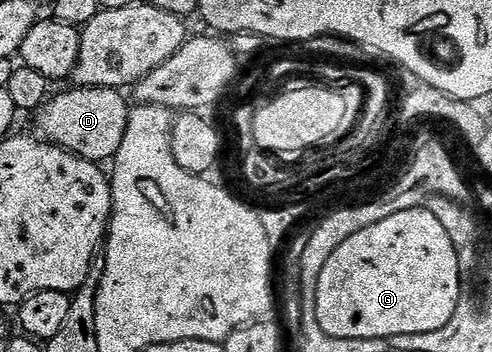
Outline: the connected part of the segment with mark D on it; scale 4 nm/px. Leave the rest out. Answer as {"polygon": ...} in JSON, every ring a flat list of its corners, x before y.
{"polygon":[[72,86,69,92,60,92,55,96,56,93,39,109,39,135,47,143,57,144,83,160,108,162,115,158,122,146,122,137,126,135,130,111,130,104,124,101,125,93,115,88]]}

